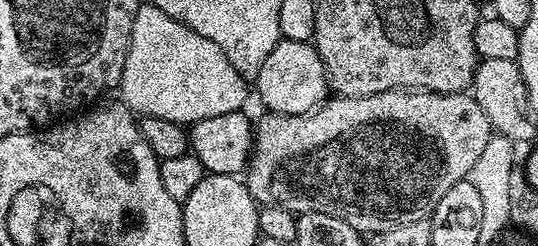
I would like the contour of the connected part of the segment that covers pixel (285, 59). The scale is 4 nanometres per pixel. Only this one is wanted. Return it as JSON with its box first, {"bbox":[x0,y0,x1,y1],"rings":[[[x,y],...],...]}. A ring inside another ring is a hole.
{"bbox":[253,38,329,115],"rings":[[[280,38],[279,43],[273,45],[273,53],[265,57],[265,65],[261,65],[261,73],[254,79],[253,87],[259,90],[264,108],[279,115],[308,115],[329,95],[327,70],[314,46],[284,38]]]}

